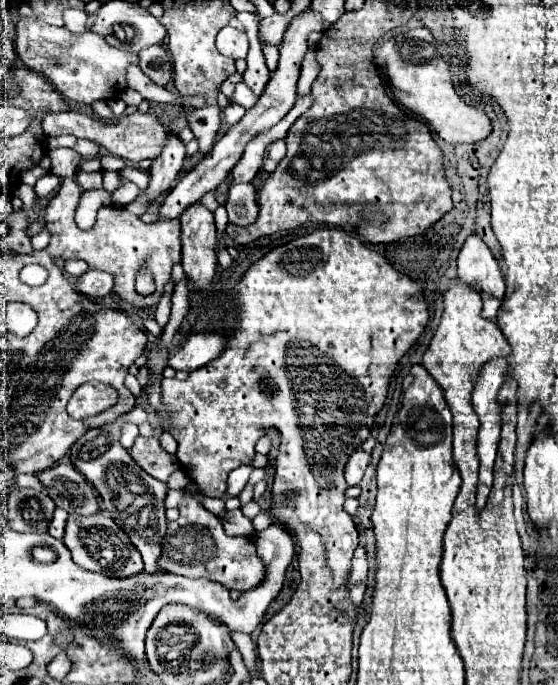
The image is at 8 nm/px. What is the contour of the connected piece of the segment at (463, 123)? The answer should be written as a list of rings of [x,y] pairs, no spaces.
[[[408,29],[406,35],[396,35],[376,45],[374,61],[388,79],[394,97],[412,113],[420,115],[446,143],[478,143],[492,131],[490,119],[484,111],[466,105],[452,85],[448,59],[438,55],[436,39],[428,29]]]

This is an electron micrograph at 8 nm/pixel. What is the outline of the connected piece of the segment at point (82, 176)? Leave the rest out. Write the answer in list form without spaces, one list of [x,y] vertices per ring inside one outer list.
[[[80,171],[80,173],[76,175],[76,181],[80,183],[80,187],[82,187],[84,191],[88,191],[88,189],[98,189],[98,187],[102,187],[102,173],[100,173],[100,171],[96,171],[96,173],[84,173],[84,171]]]

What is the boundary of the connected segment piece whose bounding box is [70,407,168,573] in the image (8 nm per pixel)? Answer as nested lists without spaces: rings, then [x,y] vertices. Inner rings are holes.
[[[134,407],[132,411],[120,415],[114,423],[108,423],[104,427],[88,429],[76,445],[70,447],[70,461],[72,465],[98,489],[104,507],[108,509],[114,523],[118,523],[136,549],[140,551],[144,559],[144,571],[154,573],[160,571],[158,557],[160,557],[160,545],[162,537],[166,533],[166,515],[164,515],[164,499],[168,495],[168,485],[150,477],[142,467],[136,465],[136,461],[128,455],[128,451],[120,445],[120,429],[124,423],[142,423],[148,419],[142,407]]]

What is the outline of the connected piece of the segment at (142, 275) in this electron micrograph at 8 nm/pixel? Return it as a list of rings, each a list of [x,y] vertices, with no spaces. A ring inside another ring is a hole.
[[[140,271],[136,277],[136,291],[142,295],[150,295],[154,291],[154,281],[148,271]]]

